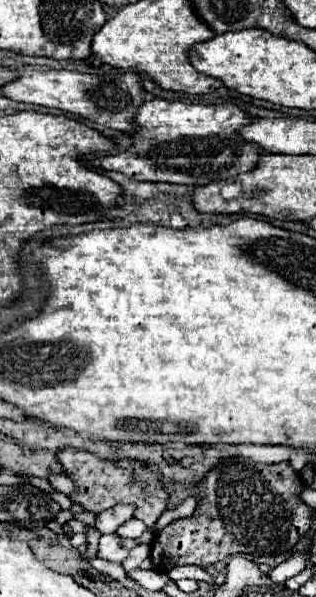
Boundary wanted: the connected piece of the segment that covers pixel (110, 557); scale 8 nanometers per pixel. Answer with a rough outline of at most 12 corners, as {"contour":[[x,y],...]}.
{"contour":[[101,535],[97,557],[121,561],[127,549],[117,535]]}

